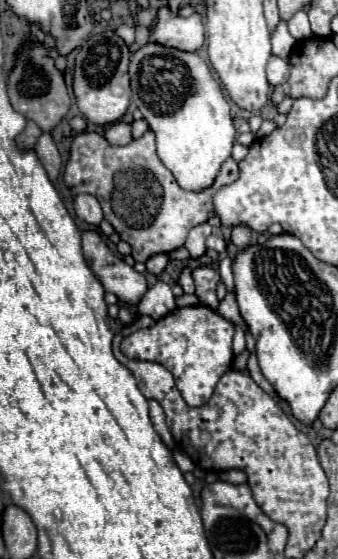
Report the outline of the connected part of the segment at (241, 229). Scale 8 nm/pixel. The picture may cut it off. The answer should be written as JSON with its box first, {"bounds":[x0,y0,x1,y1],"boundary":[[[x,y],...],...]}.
{"bounds":[232,224,252,248],"boundary":[[[238,224],[232,228],[232,242],[238,246],[238,248],[246,248],[250,244],[250,236],[252,236],[252,230],[244,224]]]}

